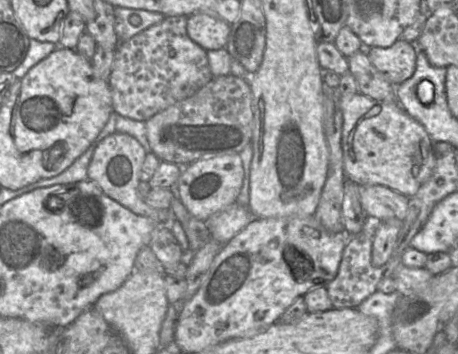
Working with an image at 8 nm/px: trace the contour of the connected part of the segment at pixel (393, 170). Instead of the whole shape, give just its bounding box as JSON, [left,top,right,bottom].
[339,92,436,198]

